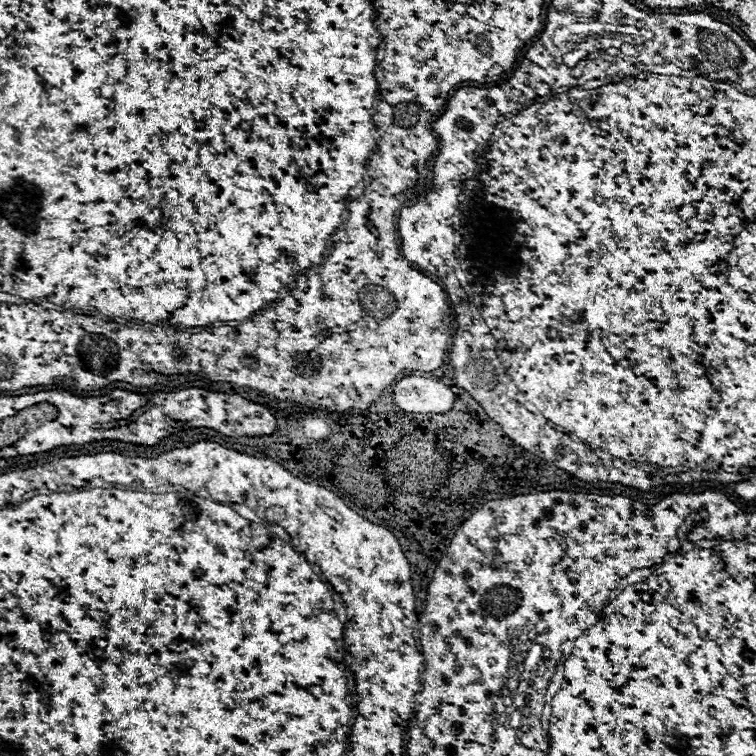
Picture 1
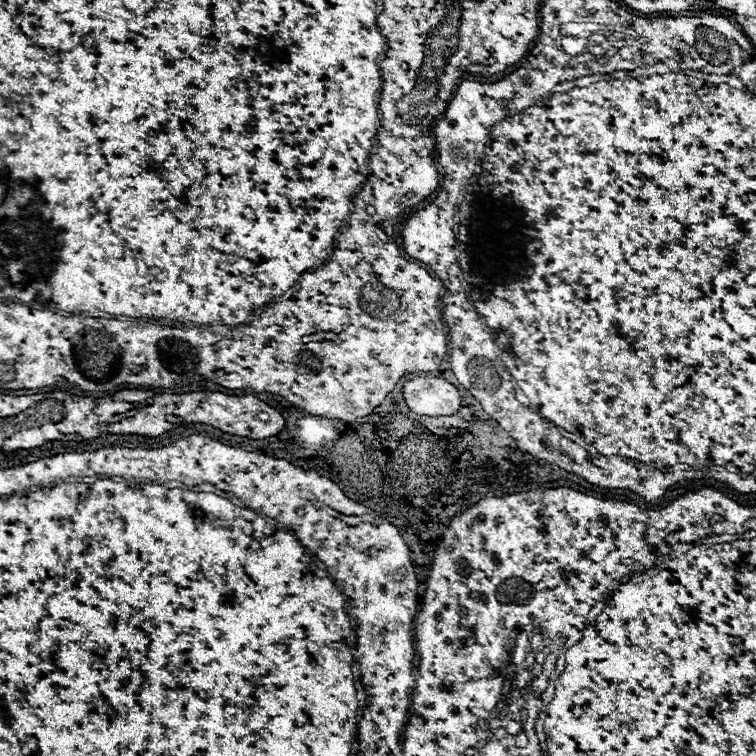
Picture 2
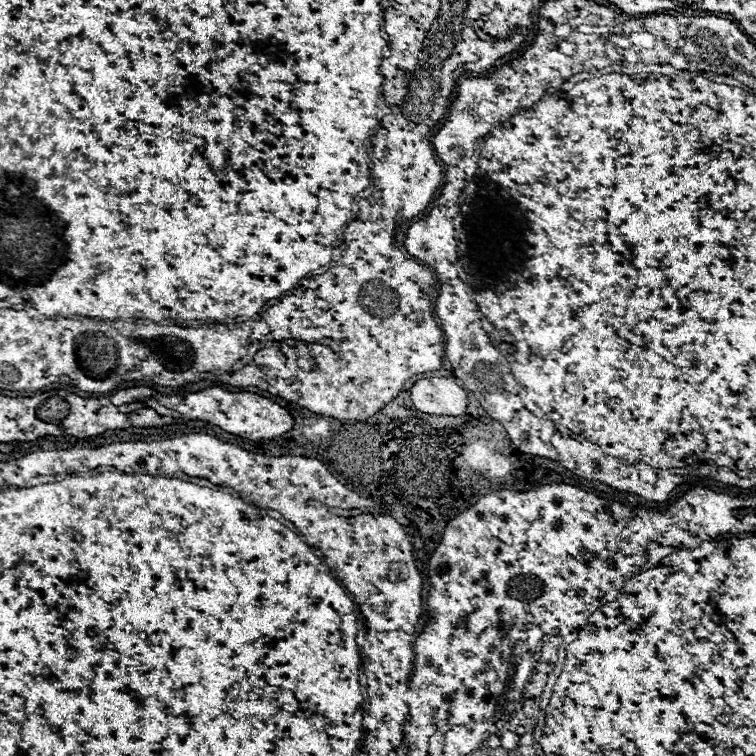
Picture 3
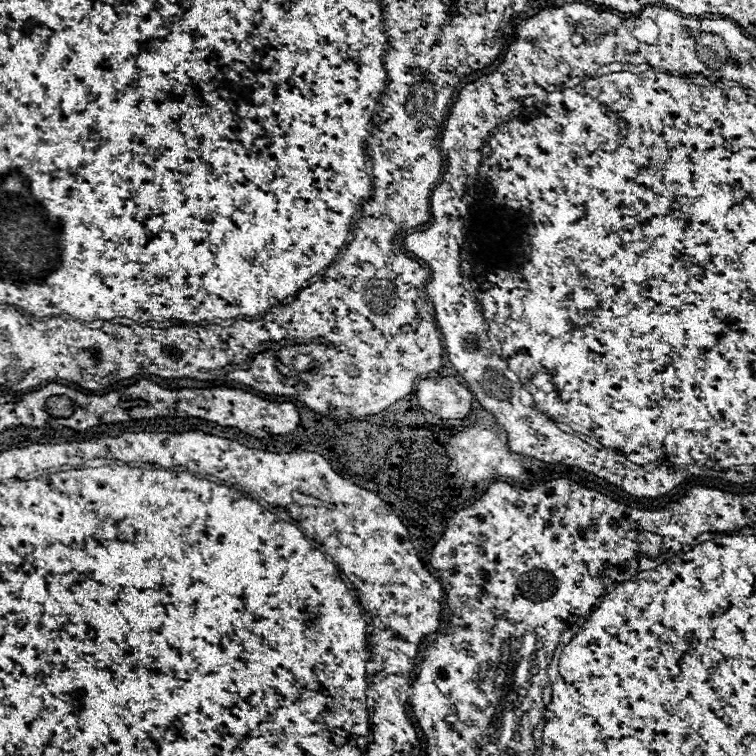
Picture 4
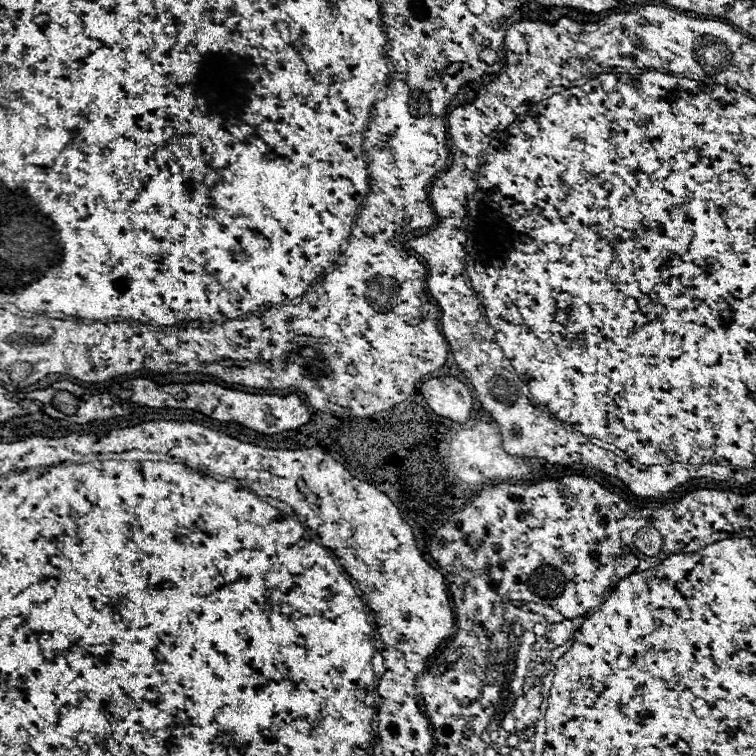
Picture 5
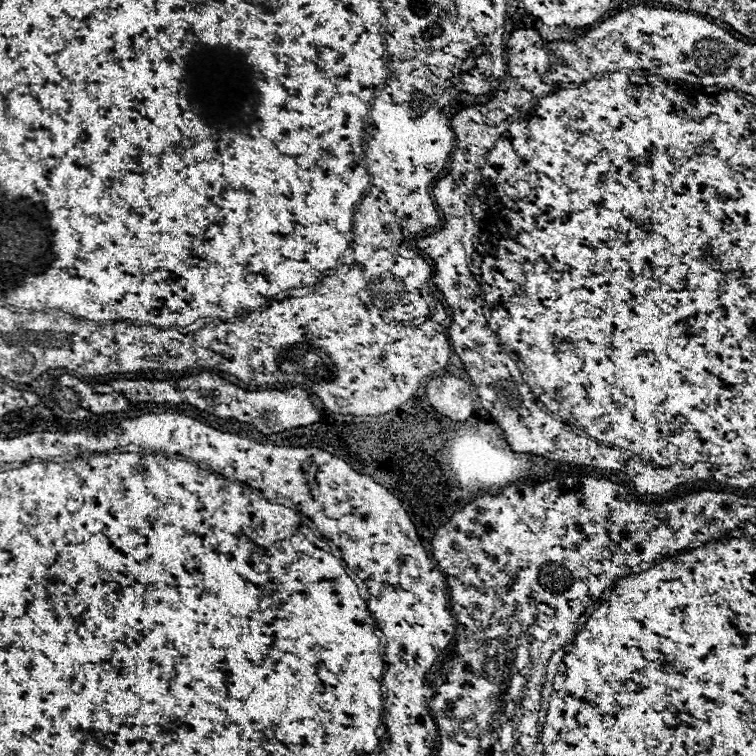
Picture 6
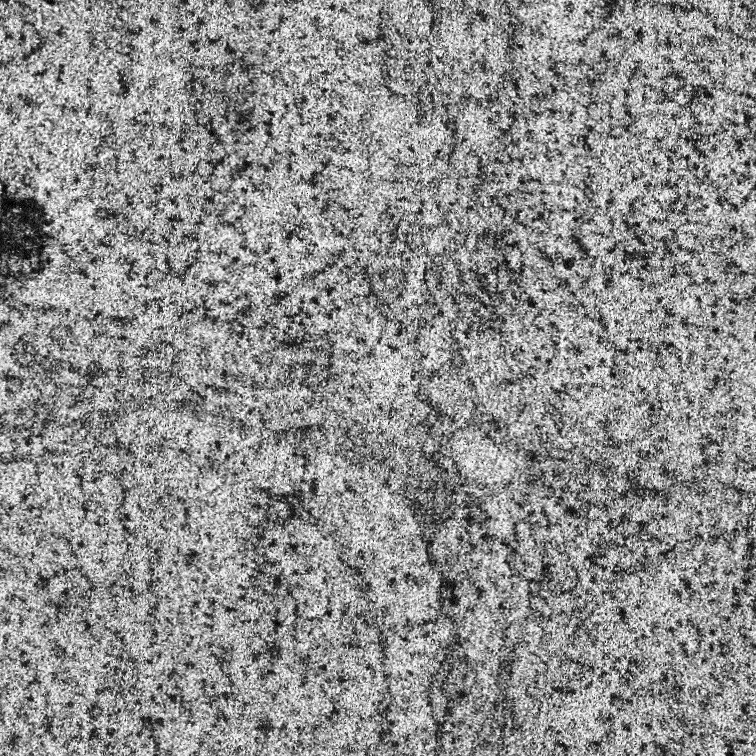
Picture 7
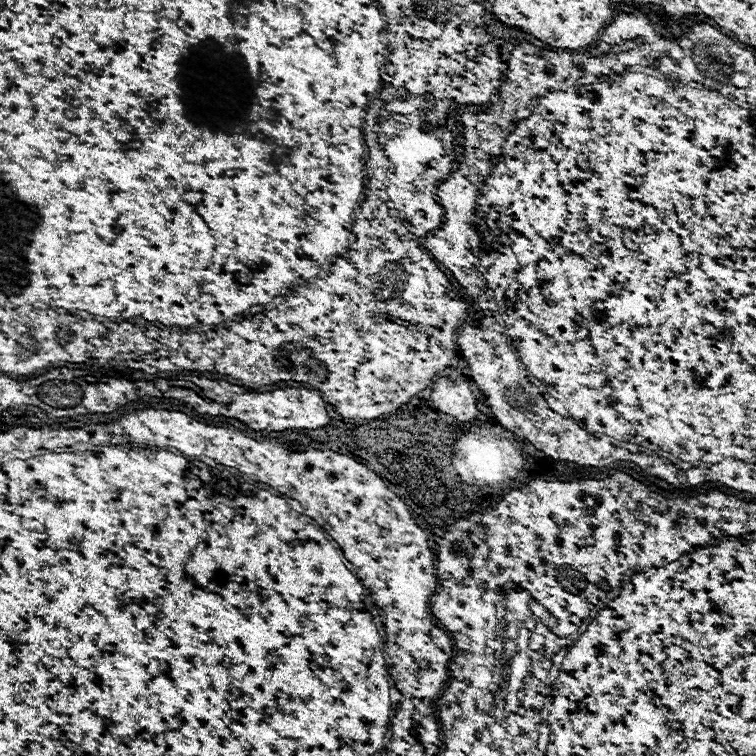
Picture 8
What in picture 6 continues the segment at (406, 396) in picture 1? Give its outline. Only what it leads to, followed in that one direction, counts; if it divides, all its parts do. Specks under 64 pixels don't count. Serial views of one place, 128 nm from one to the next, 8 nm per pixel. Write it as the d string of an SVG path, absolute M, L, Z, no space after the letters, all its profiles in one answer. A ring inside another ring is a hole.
M456 376L432 378L426 386L426 394L428 394L428 400L434 406L434 410L452 420L464 422L474 412L472 388ZM436 396L438 396L438 400L436 400Z

